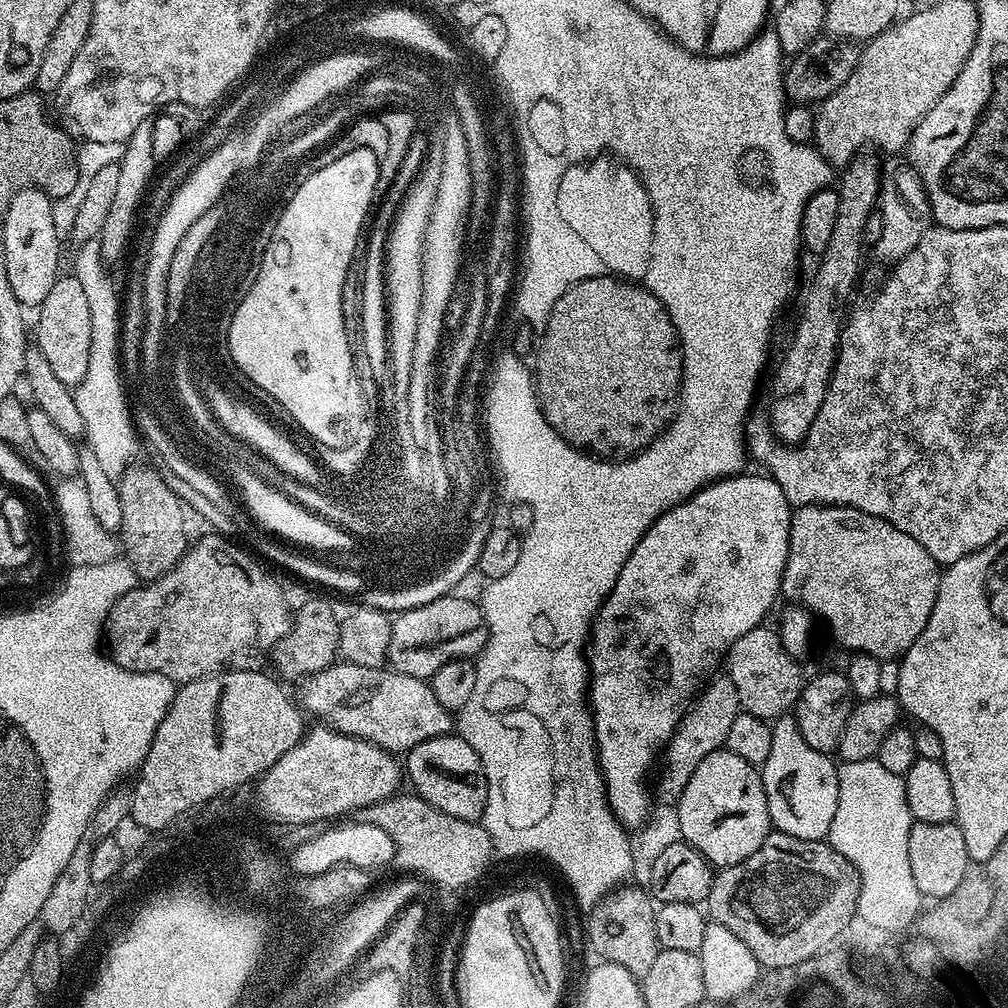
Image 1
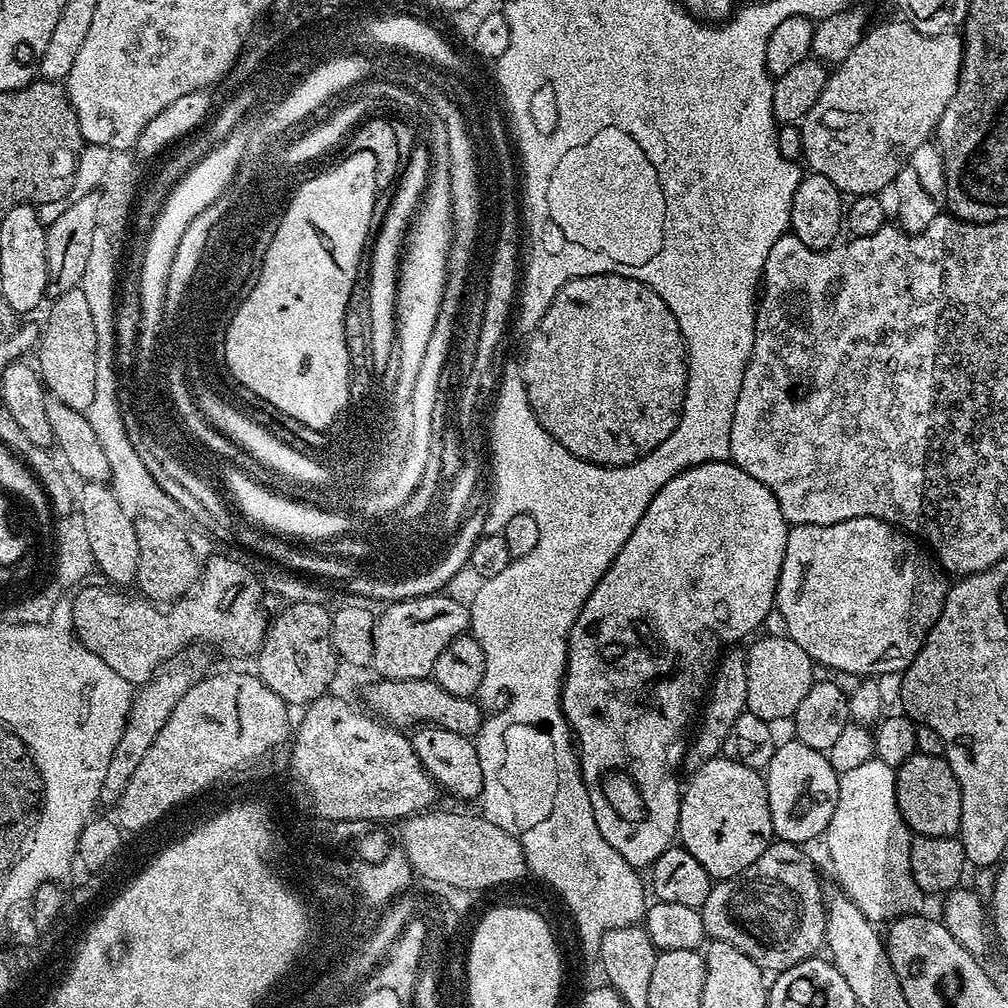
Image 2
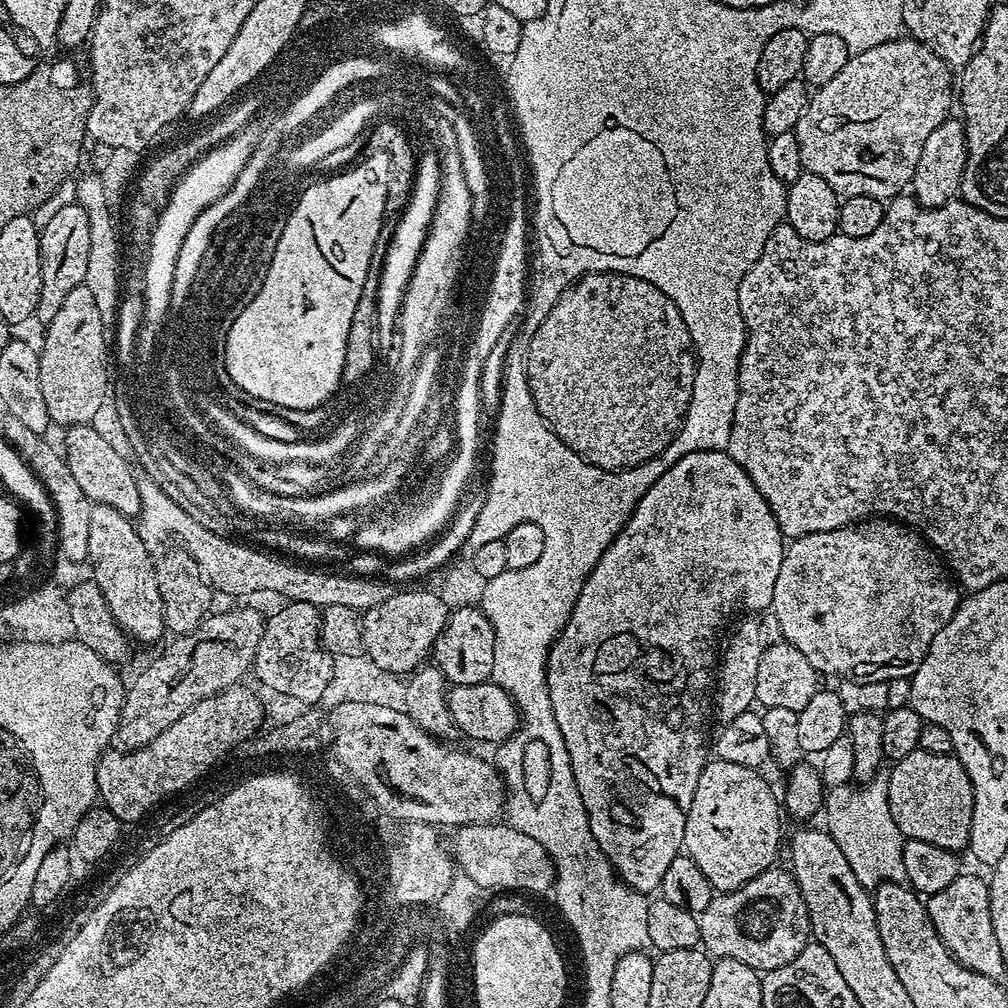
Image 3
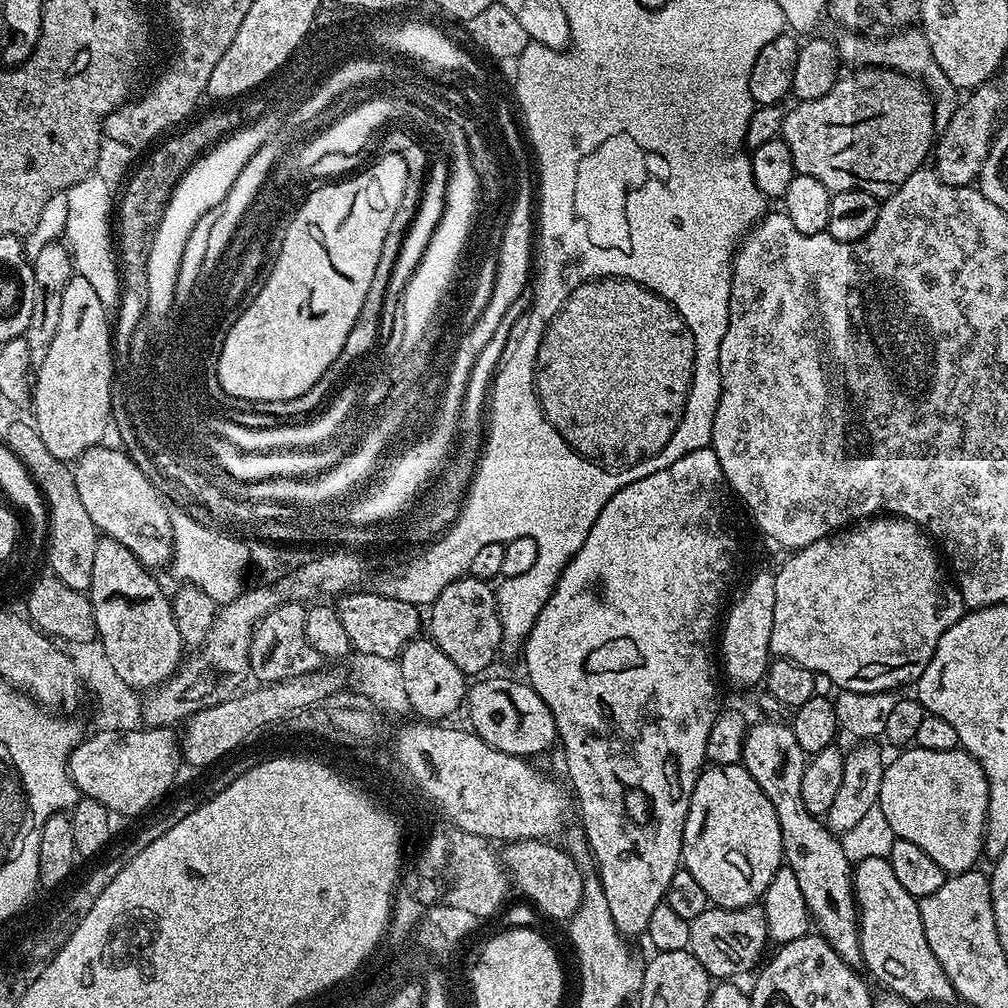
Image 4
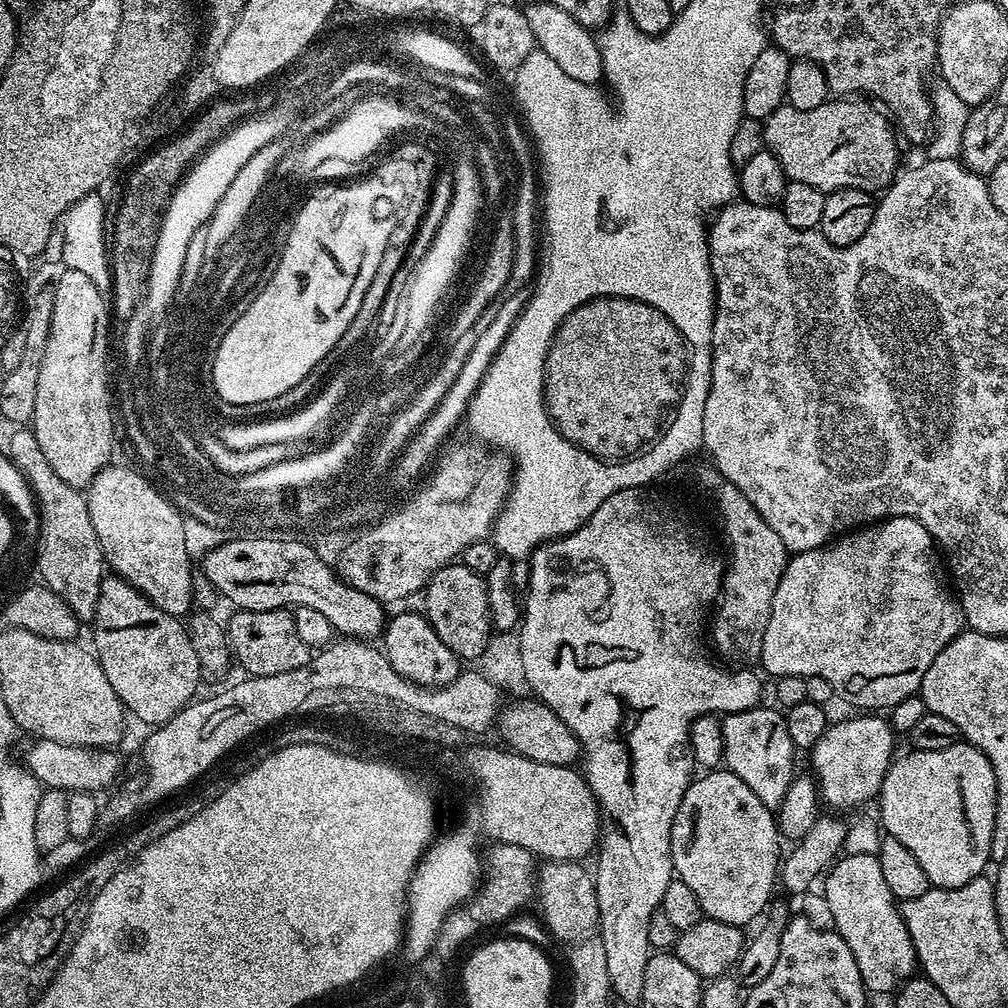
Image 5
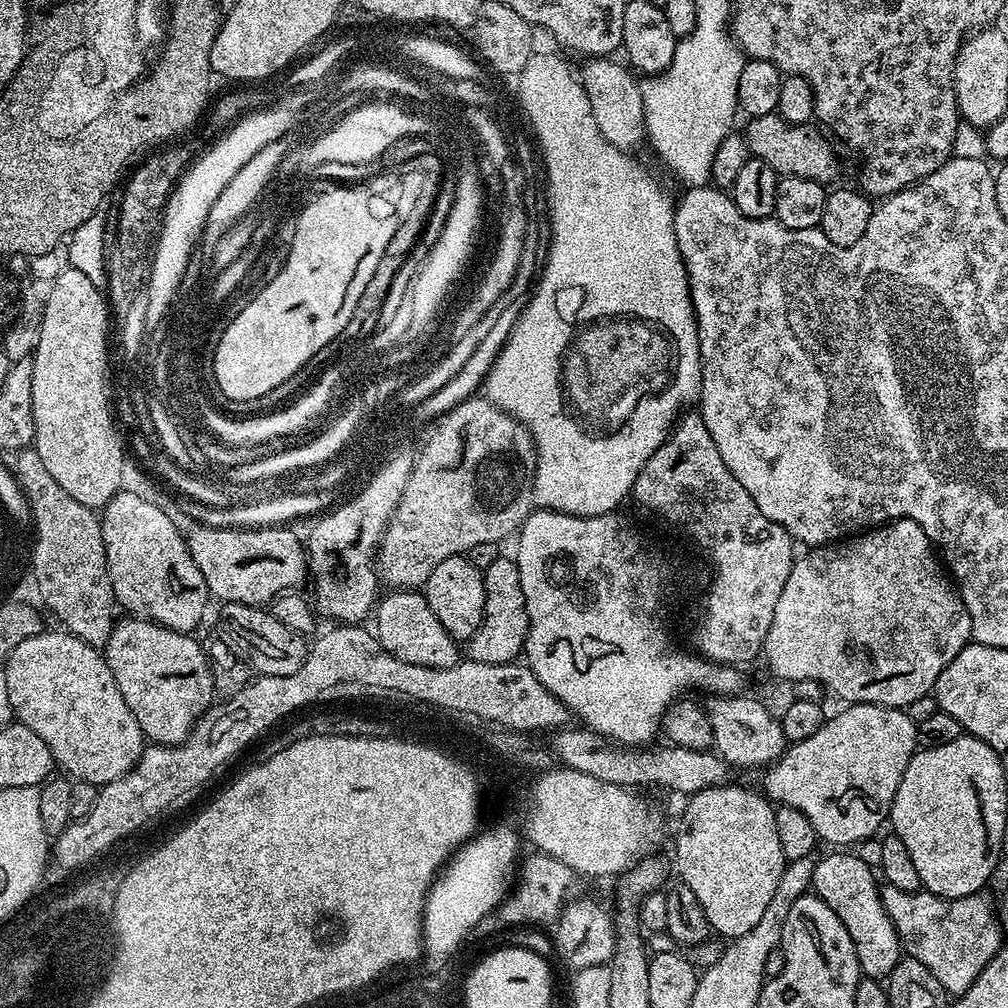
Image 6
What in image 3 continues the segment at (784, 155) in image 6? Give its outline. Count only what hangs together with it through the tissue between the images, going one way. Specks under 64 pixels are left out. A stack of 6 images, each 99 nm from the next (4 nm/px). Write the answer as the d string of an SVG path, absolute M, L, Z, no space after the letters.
M901 38L882 42L880 46L870 46L870 50L862 50L849 55L846 66L842 66L842 70L838 70L838 74L834 74L834 78L830 78L830 82L826 82L821 88L815 89L809 95L805 112L798 118L794 129L798 138L798 151L802 154L804 171L818 174L818 178L822 178L822 182L830 182L830 186L841 198L866 194L866 198L878 198L887 202L901 195L911 185L912 175L918 166L918 157L922 154L922 146L926 146L926 138L930 138L931 132L938 130L938 126L942 126L942 122L949 119L951 112L948 111L951 108L954 108L953 69L949 68L947 62L938 58L938 54L933 52L931 48L927 48L921 40Z

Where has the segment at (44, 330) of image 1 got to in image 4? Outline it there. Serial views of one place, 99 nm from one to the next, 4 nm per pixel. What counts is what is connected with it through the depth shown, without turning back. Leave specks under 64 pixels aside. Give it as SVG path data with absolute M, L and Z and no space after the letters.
M73 274L60 297L62 315L58 321L58 331L54 333L54 342L46 358L42 358L35 369L30 409L38 434L42 442L46 442L50 454L65 462L75 462L88 448L99 445L104 440L104 431L110 428L105 413L108 412L108 344L113 338L114 328L110 323L110 313L102 306L98 294L94 294L86 278Z

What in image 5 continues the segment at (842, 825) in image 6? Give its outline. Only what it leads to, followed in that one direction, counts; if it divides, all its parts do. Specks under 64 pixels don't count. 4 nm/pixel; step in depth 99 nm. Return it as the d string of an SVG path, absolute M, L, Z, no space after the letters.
M852 714L849 720L829 723L828 729L810 750L811 775L820 790L821 801L829 809L844 814L847 808L860 808L877 799L886 770L892 765L897 751L897 737L891 723L880 714Z

